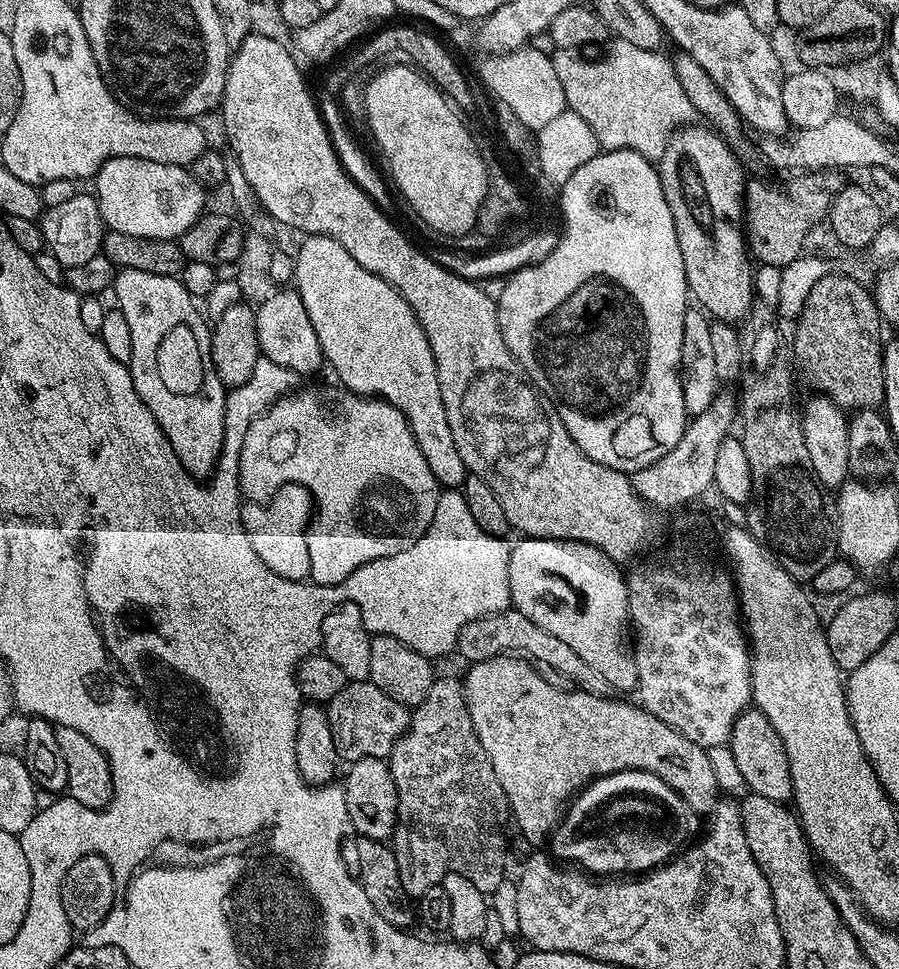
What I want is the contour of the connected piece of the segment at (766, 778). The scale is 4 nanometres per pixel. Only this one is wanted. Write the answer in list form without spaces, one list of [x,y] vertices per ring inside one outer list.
[[[745,708],[744,713],[734,722],[730,747],[734,762],[738,762],[738,774],[742,774],[744,788],[749,793],[762,794],[762,798],[781,802],[792,800],[790,762],[782,746],[782,738],[778,738],[778,730],[770,726],[766,714],[762,714],[759,708]]]

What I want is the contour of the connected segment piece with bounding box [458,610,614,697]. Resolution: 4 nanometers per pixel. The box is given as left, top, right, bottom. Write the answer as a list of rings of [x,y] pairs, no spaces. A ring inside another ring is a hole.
[[[515,610],[491,612],[489,616],[483,616],[467,624],[460,635],[458,652],[461,652],[468,662],[493,660],[494,657],[505,654],[519,654],[549,673],[557,672],[562,679],[569,680],[564,682],[573,689],[607,697],[611,697],[614,692],[610,682],[606,682],[606,678],[602,678],[602,674],[598,674],[598,670],[593,670],[583,658],[578,658],[578,654],[574,654],[574,650],[570,650],[566,642],[554,638],[554,634],[542,630],[542,626],[534,626],[534,622],[526,618],[526,614]]]

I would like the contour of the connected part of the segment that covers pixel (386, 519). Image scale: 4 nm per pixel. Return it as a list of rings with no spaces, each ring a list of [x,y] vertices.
[[[343,386],[335,387],[304,388],[301,392],[293,390],[288,395],[280,397],[261,416],[257,416],[250,430],[246,430],[246,442],[242,442],[242,454],[240,455],[240,494],[245,501],[271,501],[279,489],[286,485],[300,485],[312,492],[314,515],[308,530],[308,542],[312,563],[310,580],[313,584],[340,584],[364,564],[374,562],[378,558],[390,558],[394,554],[402,554],[410,550],[410,546],[414,546],[414,542],[418,542],[418,538],[426,534],[433,518],[436,517],[436,507],[442,491],[442,485],[434,478],[402,410],[398,410],[392,404],[387,404],[385,400],[359,396],[358,393],[350,392]]]

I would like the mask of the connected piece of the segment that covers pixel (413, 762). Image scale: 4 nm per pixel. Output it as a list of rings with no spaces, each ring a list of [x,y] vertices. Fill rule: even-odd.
[[[437,675],[433,679],[426,698],[415,705],[407,730],[386,759],[398,790],[394,851],[405,893],[418,898],[430,886],[443,884],[451,872],[470,878],[482,893],[498,891],[508,864],[504,827],[510,824],[510,809],[502,782],[478,742],[457,677]]]

